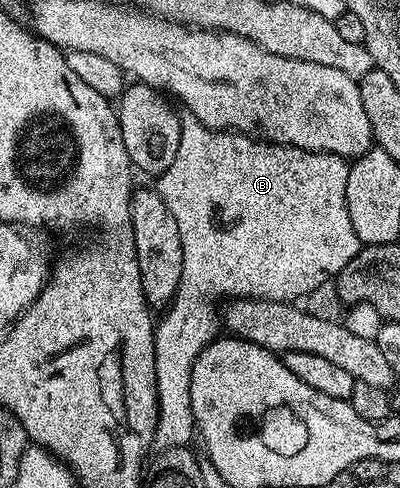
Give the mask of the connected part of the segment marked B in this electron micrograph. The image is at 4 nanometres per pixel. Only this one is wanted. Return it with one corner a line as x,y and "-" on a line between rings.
186,113
182,121
182,138
180,147
176,147
176,159
172,159
172,167
164,171
157,178
156,188
158,194
164,199
168,211
172,211
172,219
176,219
176,227
180,227
180,247
184,251
182,264
182,278
178,284
177,299
170,302
165,310
166,318
157,322
154,330
154,366
156,367
156,391
158,392
158,422
154,432
154,445
158,449
171,449
177,445
189,446
190,440
195,440
196,426
192,415
192,367
210,342
220,333
220,313
214,310
214,297
233,299
235,297
259,297
265,301
297,302
297,297
306,297
313,289
318,289
326,280
337,278
344,267
348,267
351,259
357,255
360,242
356,231
352,227
352,219
348,219
346,206
346,184
350,170
347,158
337,157
331,153
310,153
307,149
297,149
291,145
275,145
265,139
249,133
236,133
233,131
219,131
209,129
196,119
196,115

